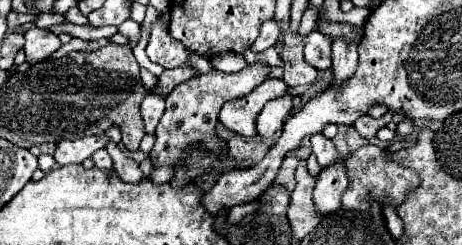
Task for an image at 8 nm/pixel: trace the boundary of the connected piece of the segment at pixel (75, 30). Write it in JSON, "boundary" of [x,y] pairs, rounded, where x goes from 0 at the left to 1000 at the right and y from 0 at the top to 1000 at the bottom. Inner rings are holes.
{"boundary":[[[156,94],[113,106],[104,114],[104,122],[119,135],[121,143],[130,143],[132,135],[145,135],[152,139],[156,151],[169,151],[188,167],[216,155],[236,155],[255,131],[255,114],[247,102],[203,110],[195,98],[165,102]]]}

